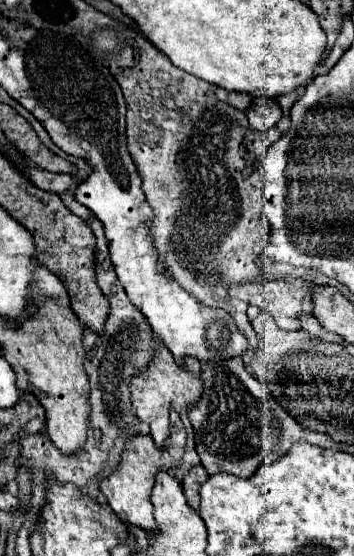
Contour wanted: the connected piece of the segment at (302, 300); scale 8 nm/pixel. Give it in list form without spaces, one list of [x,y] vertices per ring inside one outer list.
[[[288,276],[288,278],[264,278],[264,280],[252,282],[252,284],[230,284],[228,294],[230,294],[230,298],[244,300],[248,304],[258,306],[262,312],[272,314],[276,324],[286,332],[302,330],[300,316],[302,314],[312,314],[312,310],[314,310],[314,306],[312,306],[314,284],[304,282],[300,278],[292,278],[292,276]]]

